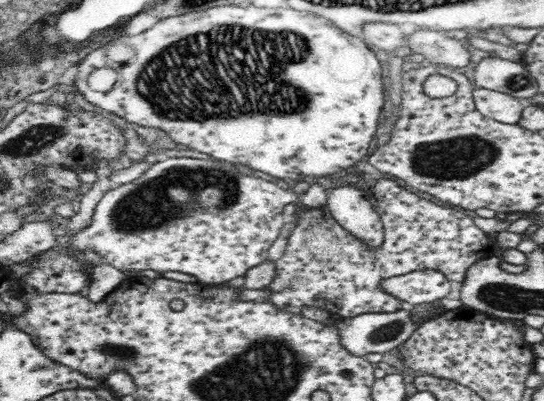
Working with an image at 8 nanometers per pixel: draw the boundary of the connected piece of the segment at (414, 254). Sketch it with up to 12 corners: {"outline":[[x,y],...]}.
{"outline":[[384,178],[368,250],[304,209],[275,261],[270,303],[332,319],[406,305],[382,279],[462,282],[496,236]]}

